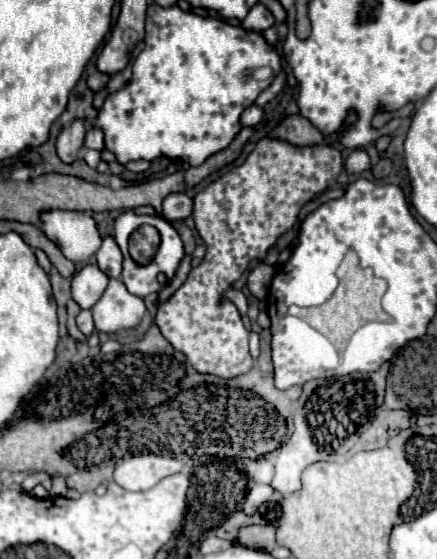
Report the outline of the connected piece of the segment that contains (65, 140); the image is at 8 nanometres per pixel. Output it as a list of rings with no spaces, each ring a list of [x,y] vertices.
[[[74,119],[70,127],[64,127],[58,135],[56,149],[58,155],[64,163],[76,161],[82,145],[84,145],[84,135],[86,135],[86,121],[84,119]]]

